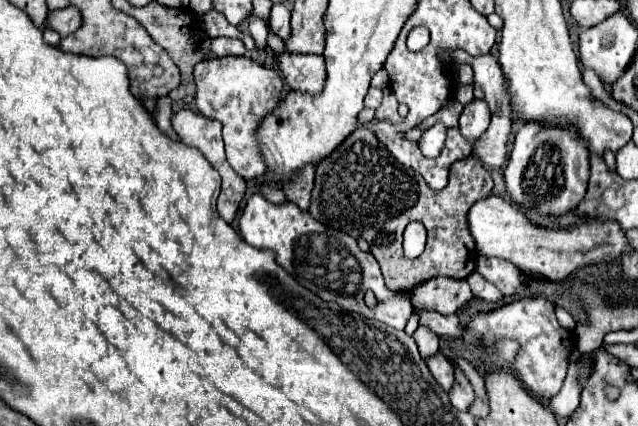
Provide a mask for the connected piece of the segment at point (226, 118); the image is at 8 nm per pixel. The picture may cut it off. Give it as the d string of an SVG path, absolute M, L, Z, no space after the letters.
M224 56L208 58L194 66L196 82L196 106L202 116L222 122L222 136L226 144L226 156L230 166L244 180L254 180L264 174L266 164L258 154L258 144L254 142L254 130L260 118L270 112L282 94L282 76L278 70L264 68L250 56Z

